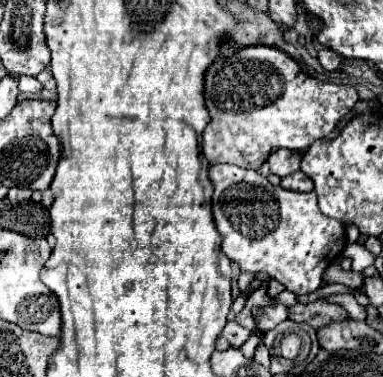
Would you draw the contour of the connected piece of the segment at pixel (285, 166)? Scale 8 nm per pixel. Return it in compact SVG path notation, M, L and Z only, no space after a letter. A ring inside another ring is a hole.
M279 148L279 150L275 150L275 152L271 154L271 158L269 158L267 162L269 162L269 168L271 168L273 174L277 174L277 176L287 176L287 174L299 170L301 158L303 158L303 156L301 156L299 152Z

